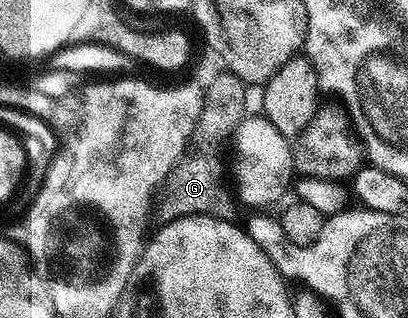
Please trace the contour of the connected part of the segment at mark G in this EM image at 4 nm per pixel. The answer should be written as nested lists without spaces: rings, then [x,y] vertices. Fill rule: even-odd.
[[[222,70],[219,76],[211,78],[210,85],[205,85],[200,118],[196,122],[194,133],[190,136],[189,151],[170,171],[156,200],[156,216],[159,216],[162,224],[185,216],[211,216],[221,220],[234,220],[237,217],[239,205],[228,184],[226,189],[226,184],[222,181],[222,143],[225,140],[227,143],[233,137],[238,124],[247,115],[247,89],[246,81],[229,70]]]

